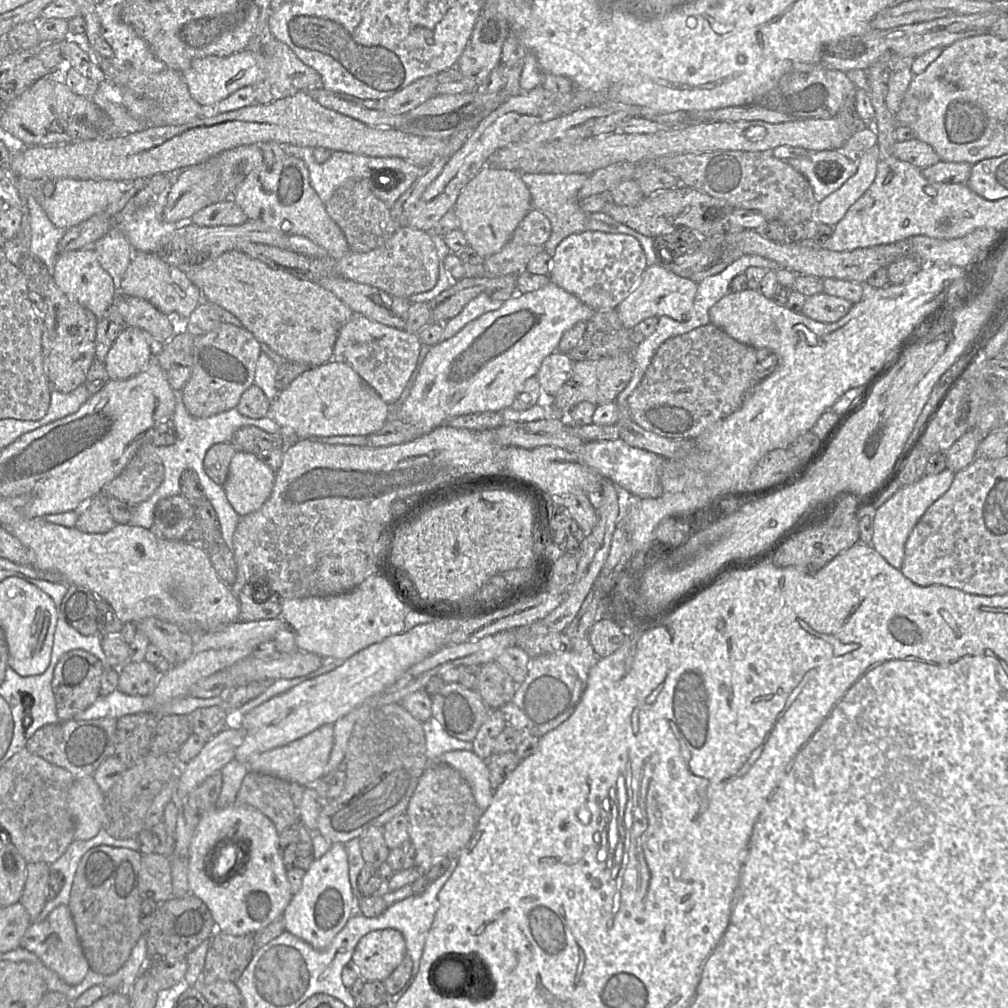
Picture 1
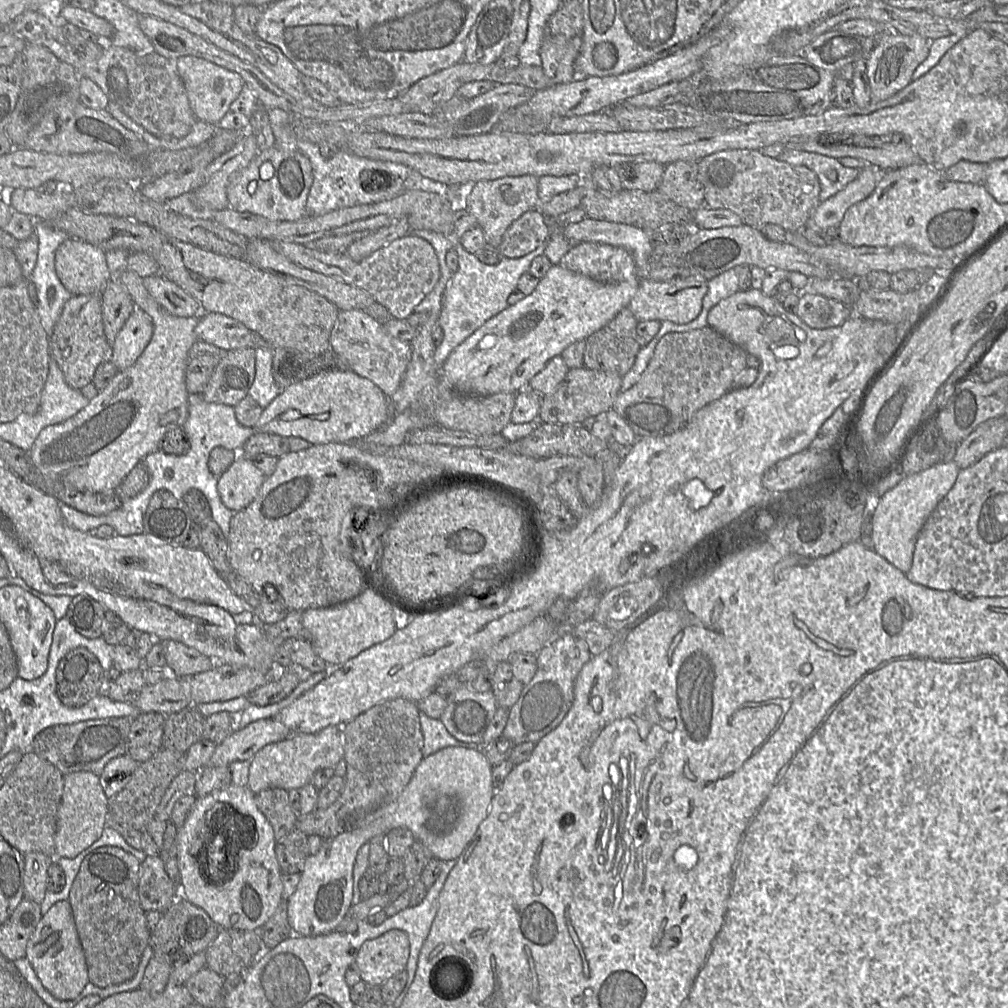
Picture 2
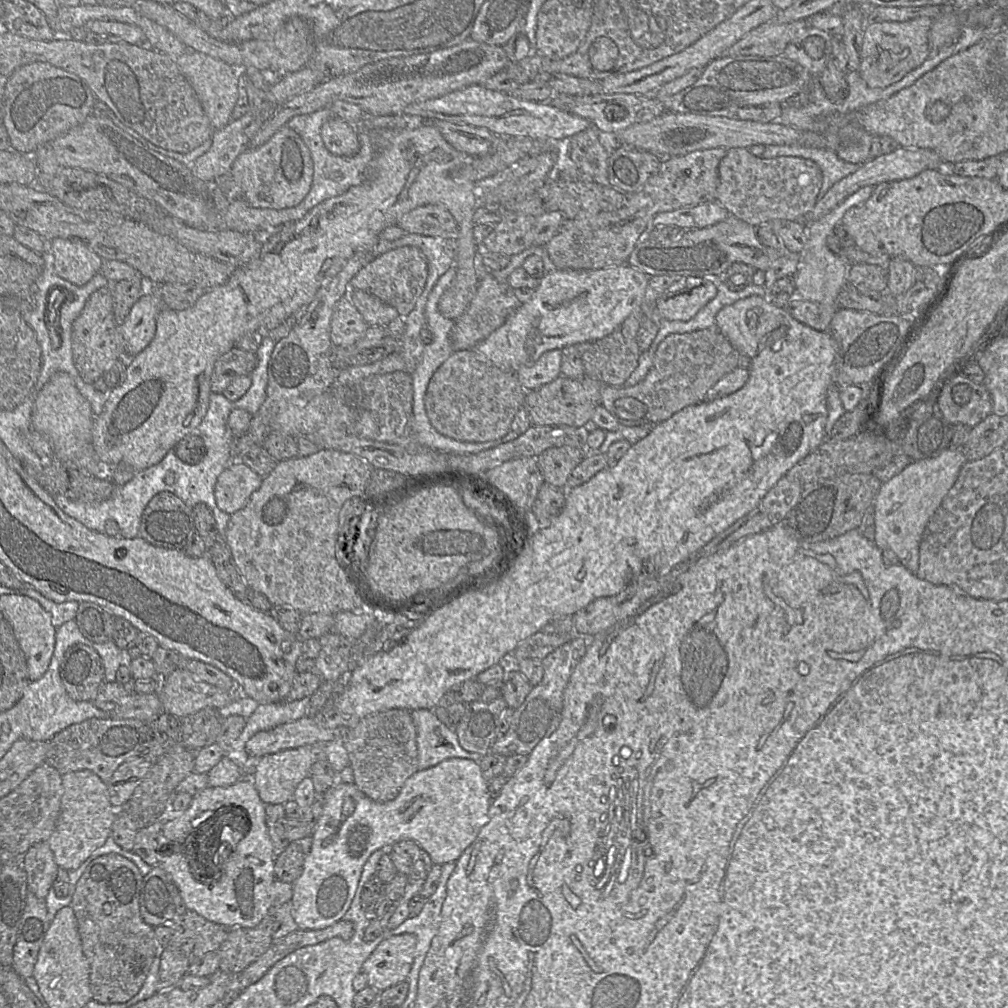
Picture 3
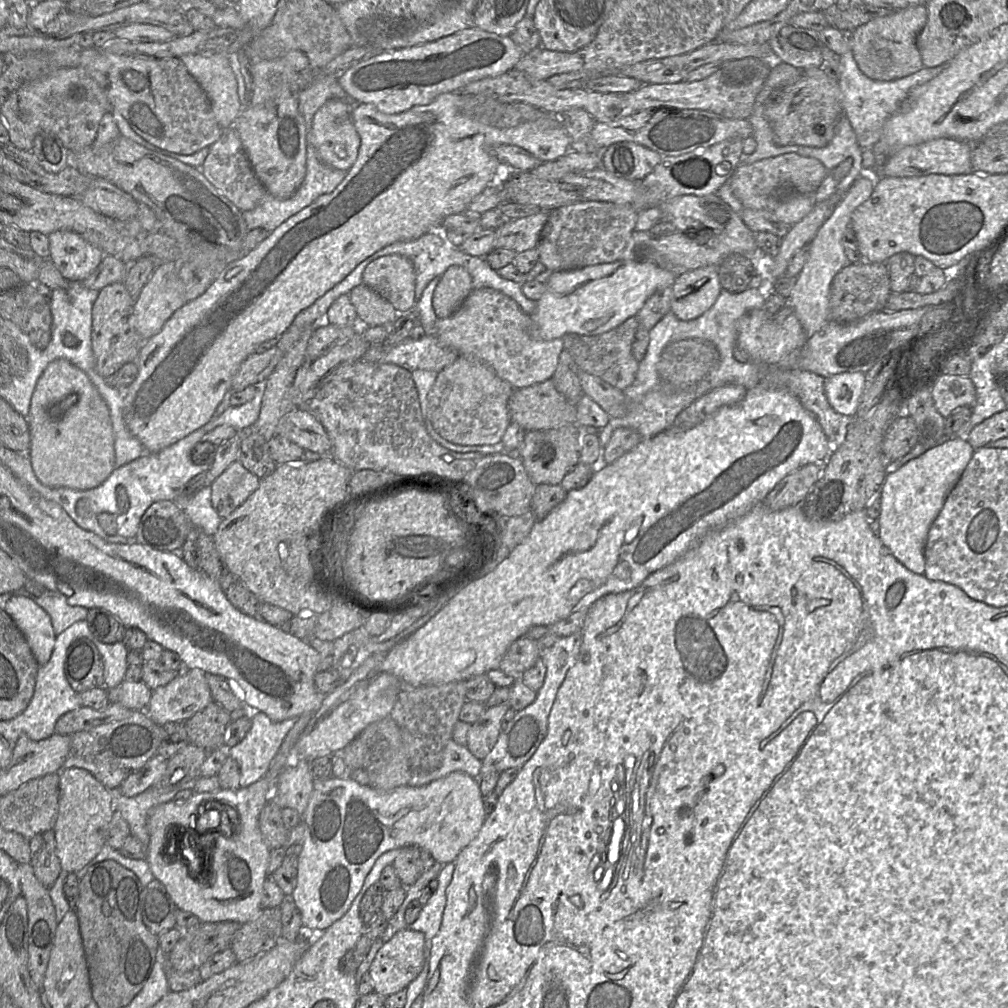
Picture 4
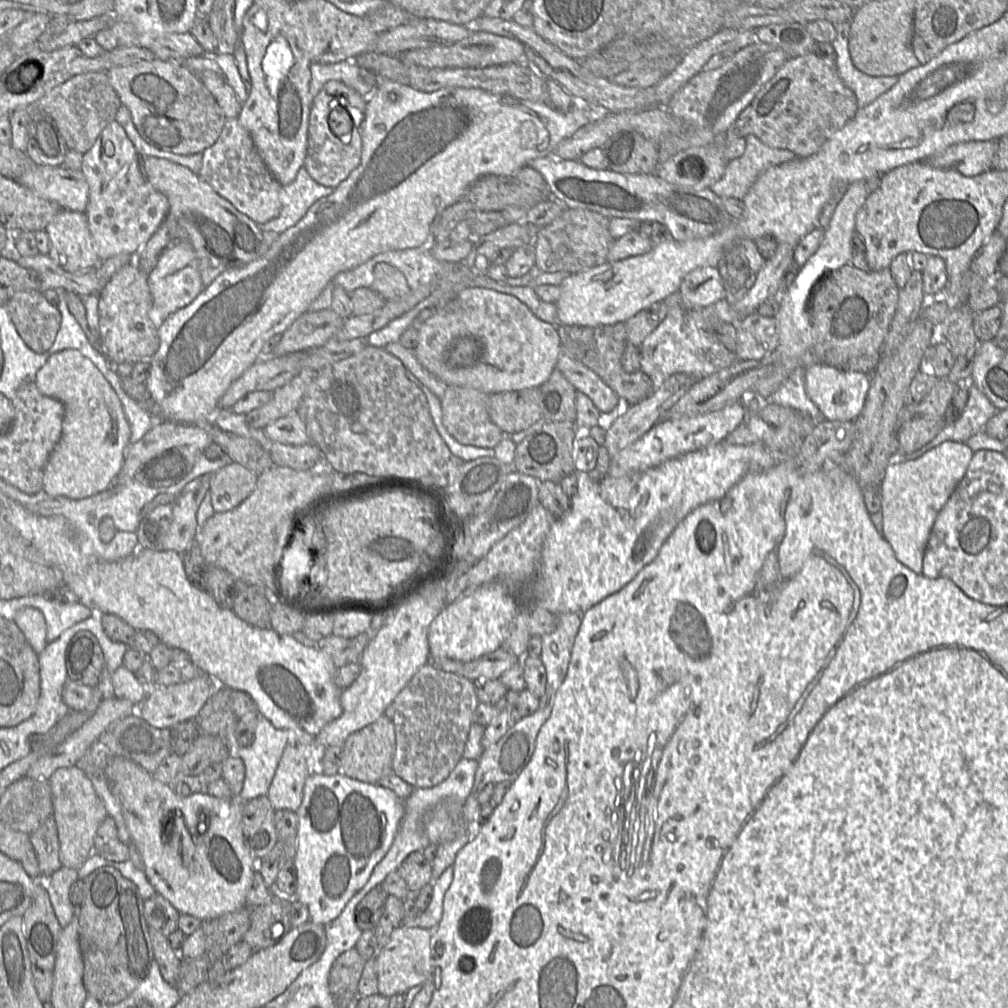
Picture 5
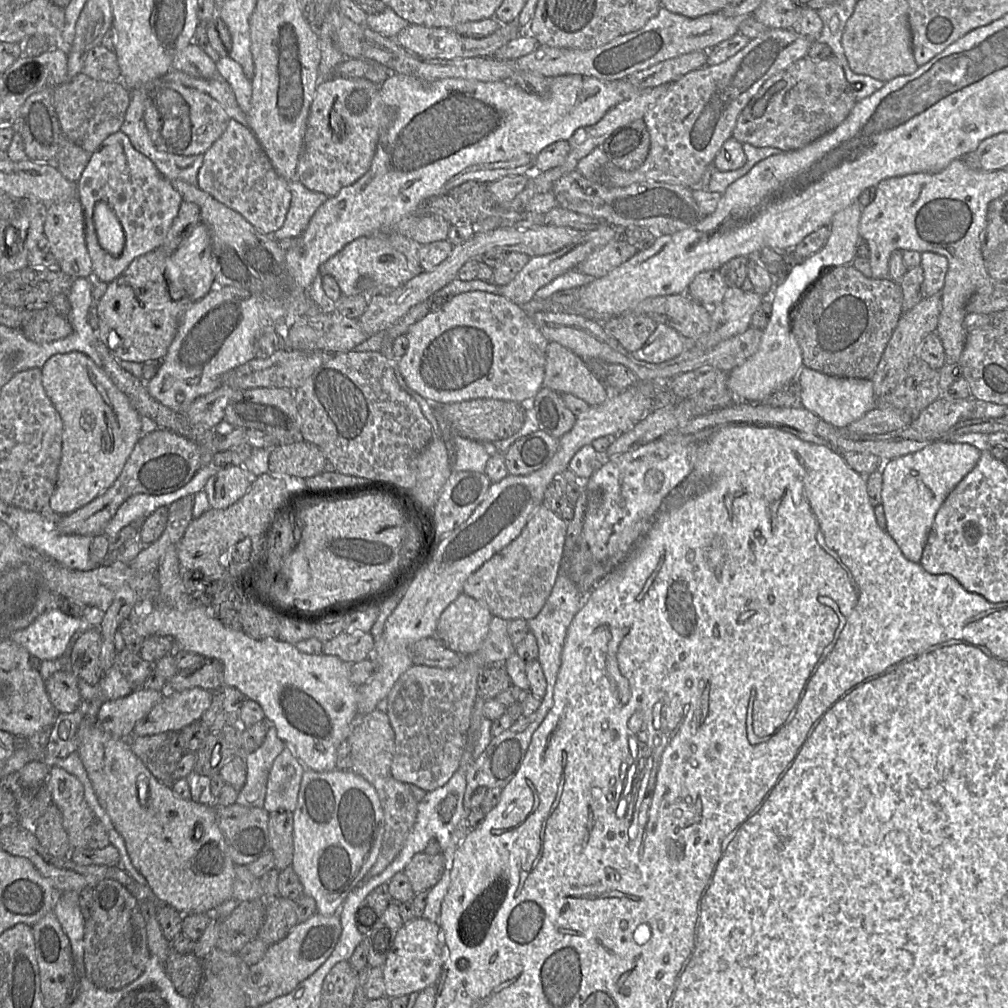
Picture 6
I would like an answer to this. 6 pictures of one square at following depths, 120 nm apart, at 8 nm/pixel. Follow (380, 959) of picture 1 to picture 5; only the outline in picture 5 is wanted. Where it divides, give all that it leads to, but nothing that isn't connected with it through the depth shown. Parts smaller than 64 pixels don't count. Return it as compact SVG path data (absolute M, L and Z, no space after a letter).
M400 925L392 932L389 942L375 956L378 994L387 998L399 993L406 994L409 989L424 984L432 976L432 931Z

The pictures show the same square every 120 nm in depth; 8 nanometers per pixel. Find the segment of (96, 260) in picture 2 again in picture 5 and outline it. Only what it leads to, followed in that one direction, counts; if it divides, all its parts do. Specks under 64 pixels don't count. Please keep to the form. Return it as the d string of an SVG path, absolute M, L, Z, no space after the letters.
M61 209L45 230L49 239L48 254L65 271L83 272L99 265L85 212Z

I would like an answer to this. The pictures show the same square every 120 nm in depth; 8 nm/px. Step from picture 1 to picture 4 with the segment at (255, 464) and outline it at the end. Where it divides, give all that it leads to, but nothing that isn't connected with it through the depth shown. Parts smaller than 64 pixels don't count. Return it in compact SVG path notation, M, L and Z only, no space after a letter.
M236 460L211 484L211 504L218 515L225 518L242 505L259 484L258 476Z

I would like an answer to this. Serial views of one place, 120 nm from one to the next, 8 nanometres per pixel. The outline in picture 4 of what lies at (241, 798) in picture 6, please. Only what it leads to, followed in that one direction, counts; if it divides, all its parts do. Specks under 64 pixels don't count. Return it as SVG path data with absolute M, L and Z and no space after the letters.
M261 711L251 712L251 728L244 739L226 748L227 757L239 765L241 788L266 776L272 760L296 720L289 718L275 722Z

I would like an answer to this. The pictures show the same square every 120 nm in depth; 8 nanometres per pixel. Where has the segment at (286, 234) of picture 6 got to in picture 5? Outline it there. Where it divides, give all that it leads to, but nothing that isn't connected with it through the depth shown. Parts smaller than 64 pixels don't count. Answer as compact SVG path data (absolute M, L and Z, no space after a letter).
M303 165L292 183L280 187L279 198L282 204L280 214L260 225L260 229L277 234L283 233L303 218L317 200L330 195L333 191L334 189L315 182Z

